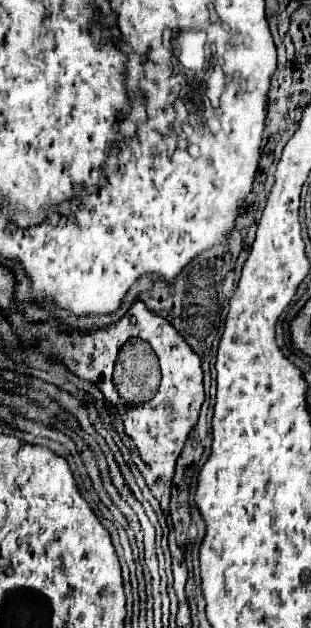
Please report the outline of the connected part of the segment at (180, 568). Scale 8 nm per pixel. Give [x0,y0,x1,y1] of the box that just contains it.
[173,563,187,599]

